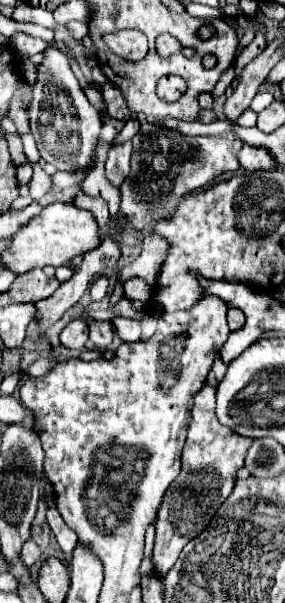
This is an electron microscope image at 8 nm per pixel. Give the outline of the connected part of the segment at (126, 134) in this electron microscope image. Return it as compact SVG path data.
M129 118L122 130L113 139L113 143L123 143L123 141L131 140L137 134L137 129L139 129L139 121Z

